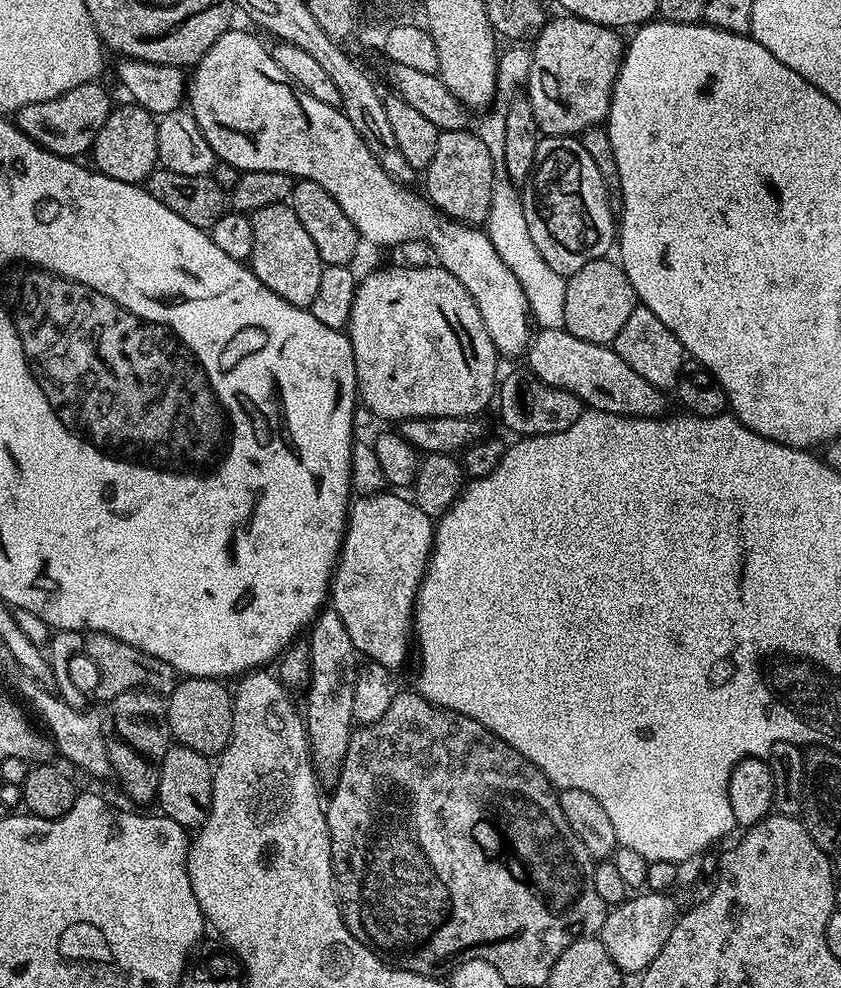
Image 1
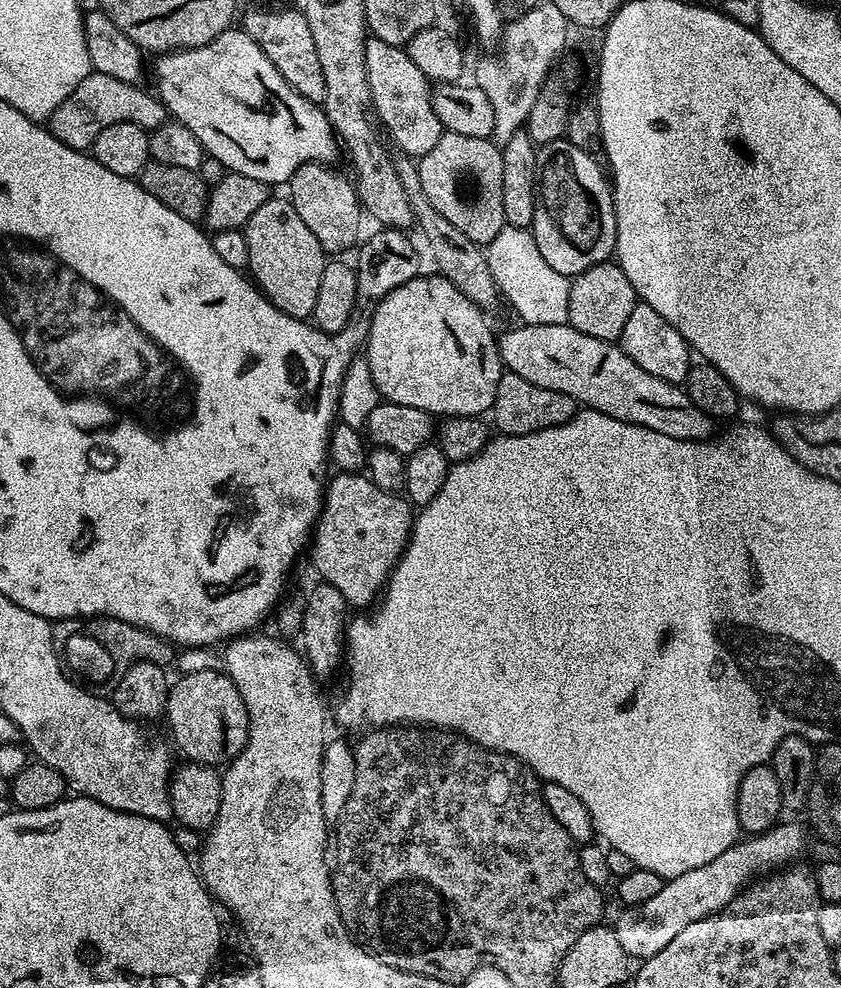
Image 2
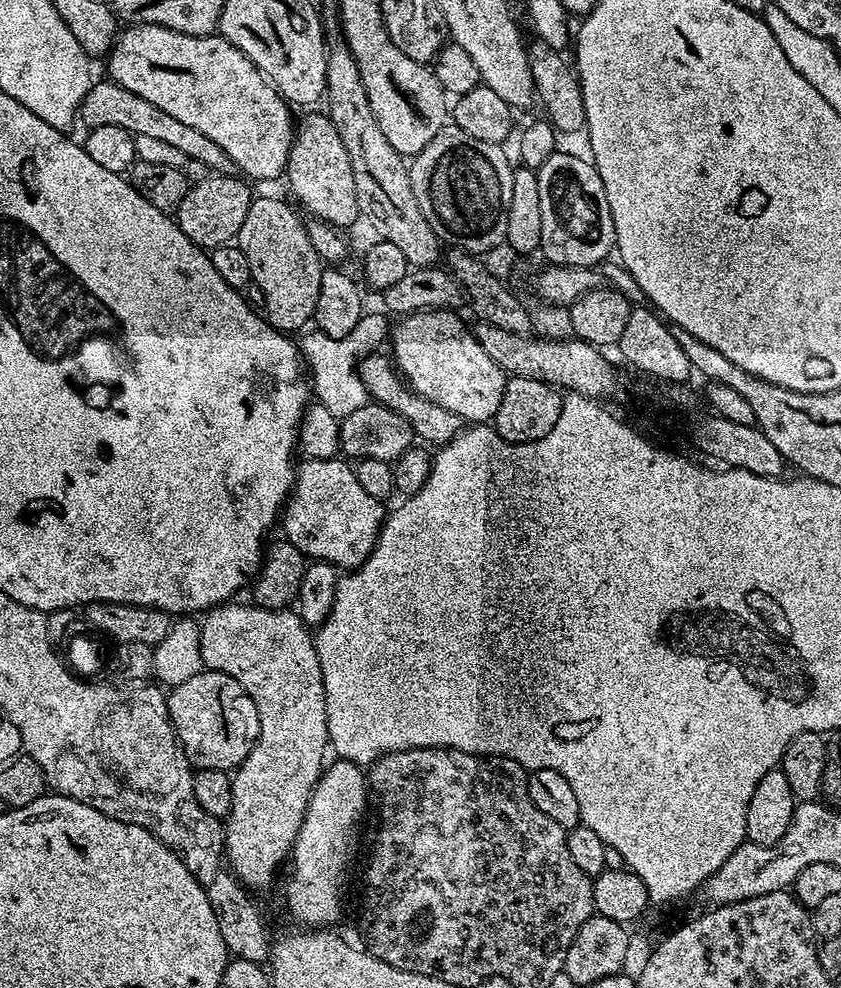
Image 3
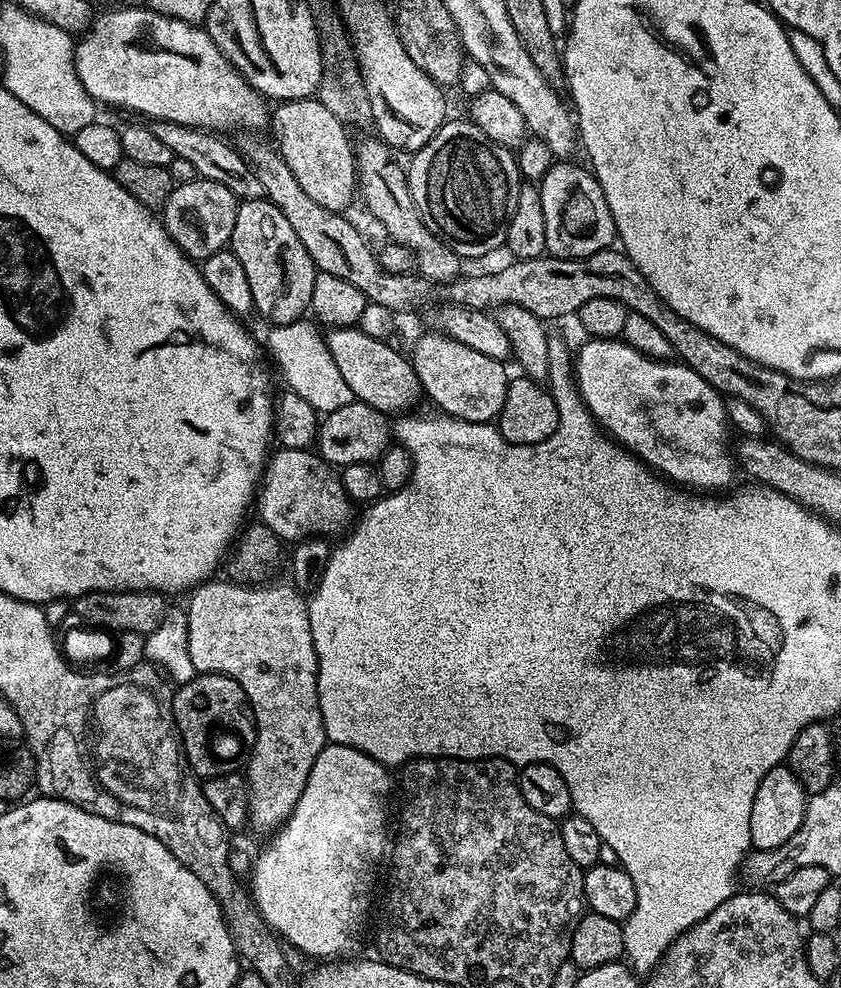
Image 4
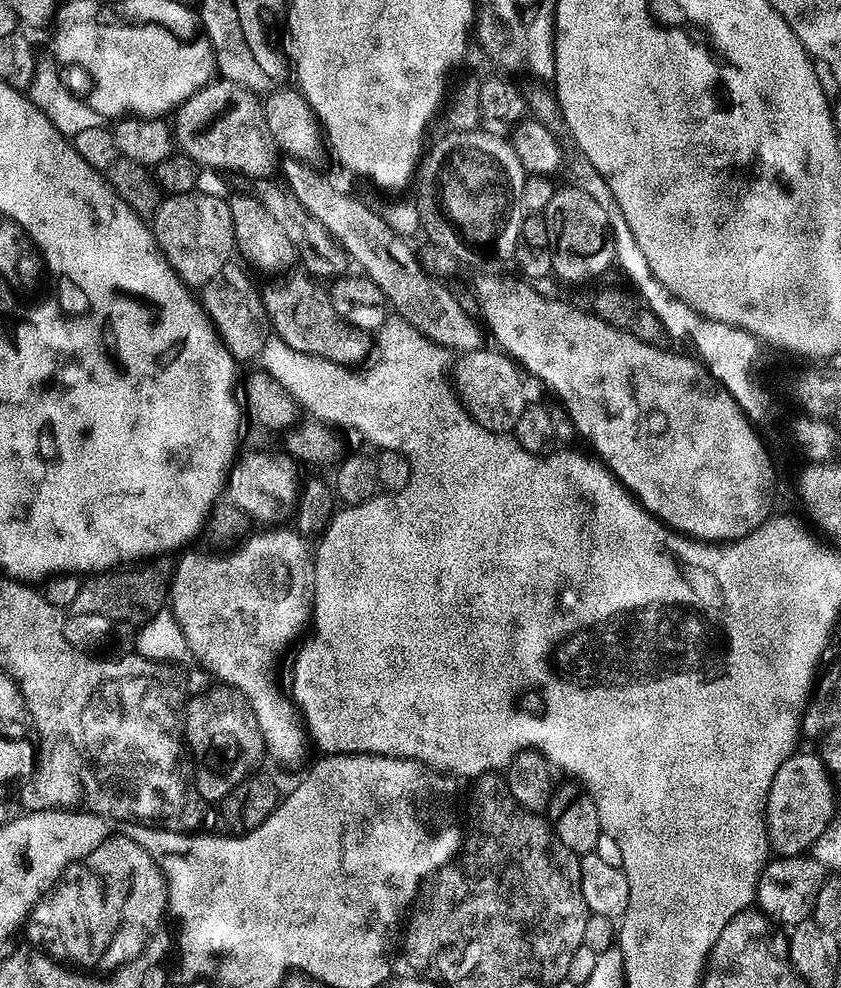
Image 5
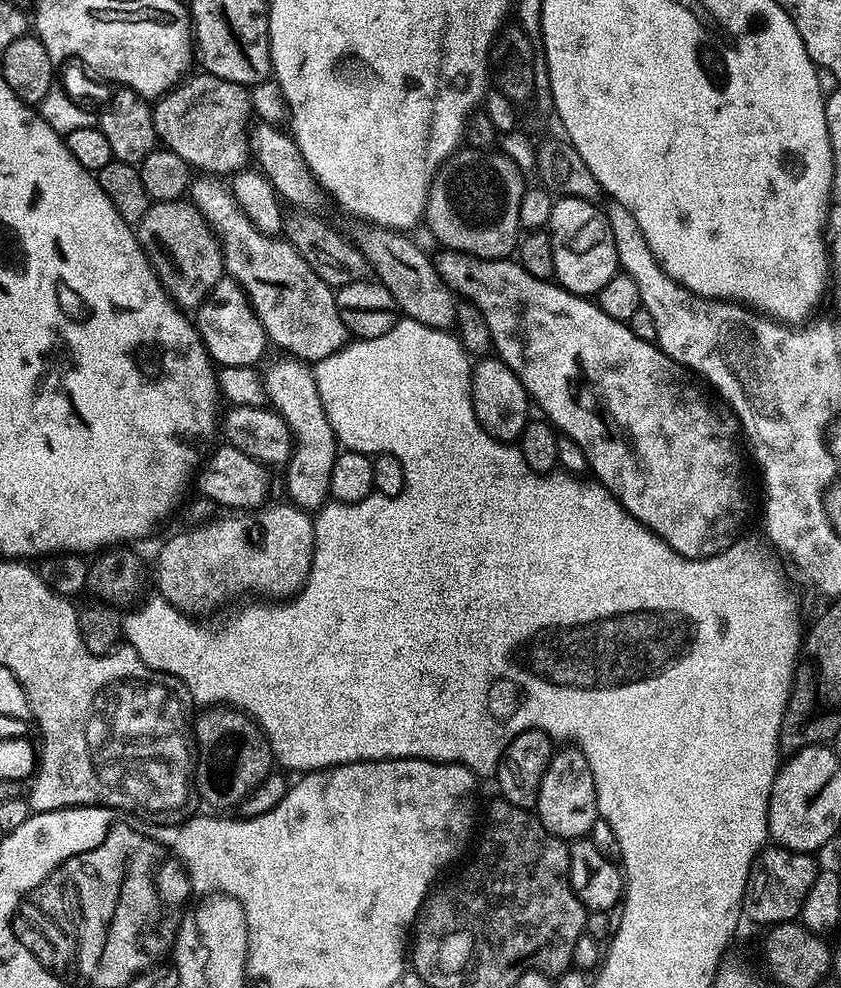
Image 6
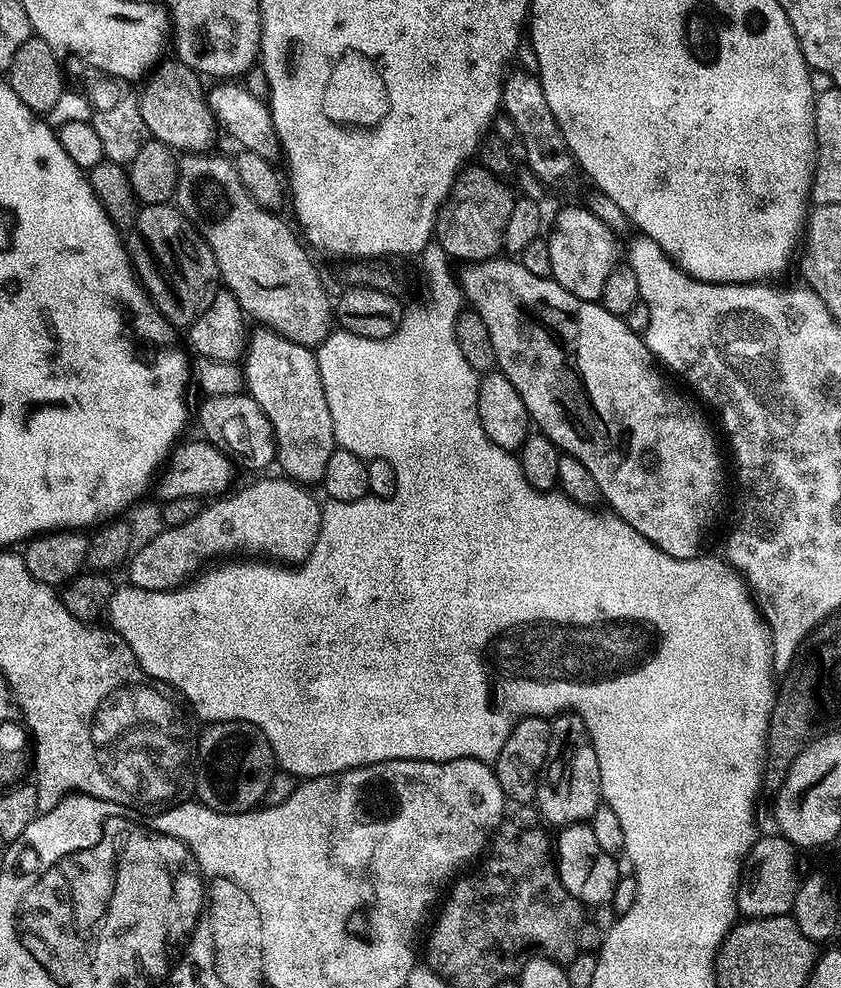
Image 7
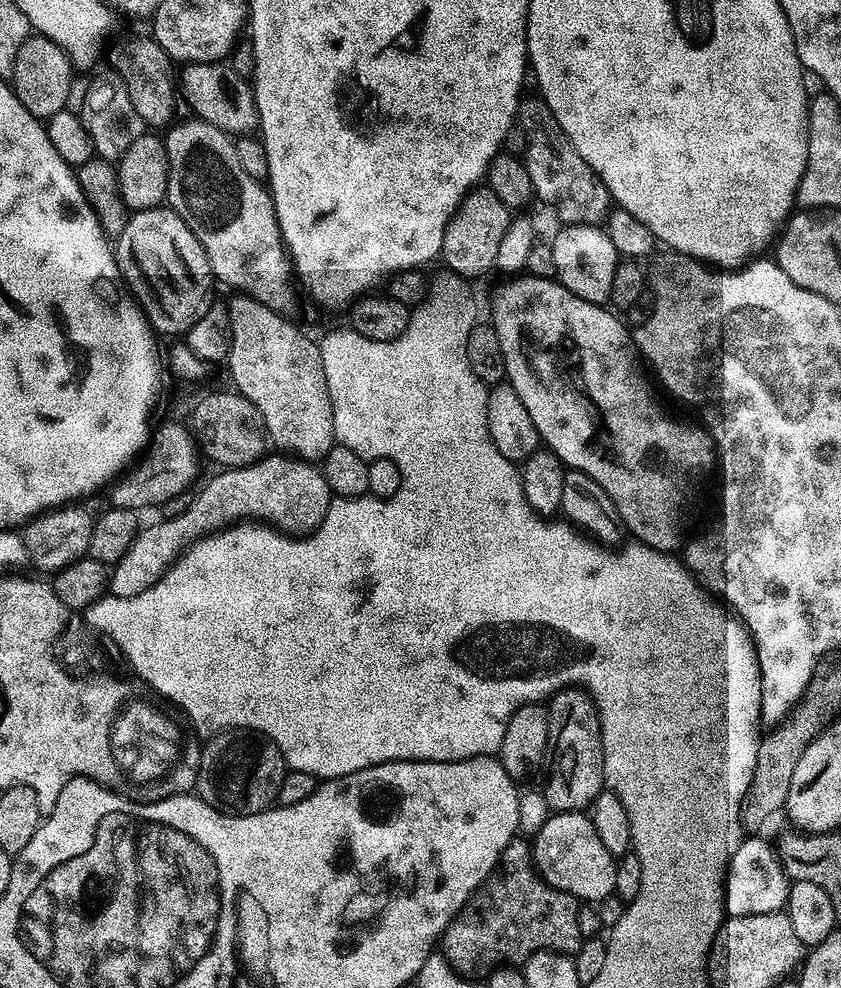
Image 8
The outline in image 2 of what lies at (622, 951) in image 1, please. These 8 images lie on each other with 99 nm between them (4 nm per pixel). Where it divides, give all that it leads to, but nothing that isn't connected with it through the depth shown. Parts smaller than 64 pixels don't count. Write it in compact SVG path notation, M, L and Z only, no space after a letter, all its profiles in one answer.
M777 823L775 828L769 828L767 832L737 840L730 850L718 854L714 862L706 862L706 866L698 866L698 870L686 870L686 874L665 880L662 890L658 890L654 898L646 898L646 902L625 907L624 913L614 921L614 929L629 958L636 962L648 960L668 943L674 942L674 938L678 938L682 930L690 926L690 922L698 922L722 911L757 878L799 861L796 859L803 854L808 844L809 833L806 828L804 833L800 824L784 823Z

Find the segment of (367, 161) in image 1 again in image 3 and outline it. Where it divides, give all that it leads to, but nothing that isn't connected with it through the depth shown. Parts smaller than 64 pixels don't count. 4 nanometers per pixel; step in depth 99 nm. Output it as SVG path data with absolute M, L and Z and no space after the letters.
M133 24L125 29L117 35L112 51L106 57L107 75L114 83L130 90L130 94L138 94L138 98L146 98L146 102L158 106L158 110L166 110L166 114L180 119L186 126L194 126L194 130L218 142L245 177L255 181L285 175L294 135L293 109L242 50L219 34L191 36L153 24Z

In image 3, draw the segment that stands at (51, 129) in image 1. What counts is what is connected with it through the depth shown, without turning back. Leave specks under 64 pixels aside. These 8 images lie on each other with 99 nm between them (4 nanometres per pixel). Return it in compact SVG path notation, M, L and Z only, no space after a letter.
M97 79L93 83L78 109L79 119L81 121L84 119L85 129L98 126L122 126L122 130L131 132L135 137L158 138L161 142L177 147L178 150L182 150L185 158L197 159L205 163L212 174L237 175L235 162L226 154L226 150L222 150L222 146L218 146L218 142L213 142L211 138L206 138L206 134L194 130L194 126L186 126L180 119L166 114L166 110L158 110L158 106L146 102L146 98L138 98L138 94L130 94L130 90L118 86L112 79L103 79Z

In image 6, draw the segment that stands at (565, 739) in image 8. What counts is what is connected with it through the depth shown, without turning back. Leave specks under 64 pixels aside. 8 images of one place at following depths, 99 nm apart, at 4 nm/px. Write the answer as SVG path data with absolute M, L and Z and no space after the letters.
M575 746L561 748L564 748L561 752L559 749L552 753L552 761L548 763L542 786L538 790L538 802L534 811L551 836L575 842L591 833L600 811L590 762L586 762L584 753Z

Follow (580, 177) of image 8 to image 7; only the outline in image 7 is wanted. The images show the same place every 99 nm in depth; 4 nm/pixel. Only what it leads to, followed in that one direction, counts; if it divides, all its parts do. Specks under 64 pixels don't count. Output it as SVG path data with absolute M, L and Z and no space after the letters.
M524 68L505 71L500 81L500 102L502 111L510 116L516 127L515 135L524 143L524 152L528 155L528 168L540 180L552 184L567 174L574 166L574 157L568 151L568 144L560 132L554 114L550 114L550 106L546 102L546 94L540 85L539 75L535 71L527 72Z

